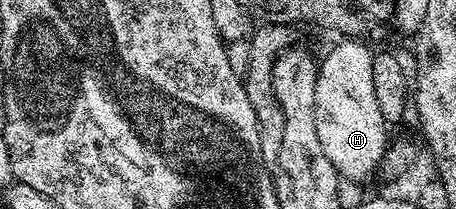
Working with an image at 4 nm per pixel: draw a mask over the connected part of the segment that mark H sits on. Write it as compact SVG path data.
M359 39L339 42L340 45L328 51L324 61L318 62L315 92L317 139L321 139L321 151L325 151L325 159L333 163L340 178L363 181L383 162L383 150L389 144L389 123L377 108L377 95L373 95L372 50Z

